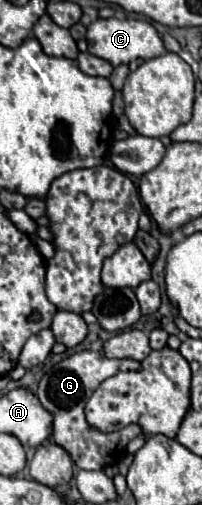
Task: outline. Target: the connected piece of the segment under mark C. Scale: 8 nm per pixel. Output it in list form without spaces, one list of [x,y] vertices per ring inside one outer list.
[[[96,19],[94,25],[90,23],[86,29],[86,41],[88,41],[88,51],[96,57],[102,57],[110,61],[114,67],[120,63],[130,63],[134,59],[152,59],[160,57],[164,53],[164,43],[156,29],[142,19]]]

